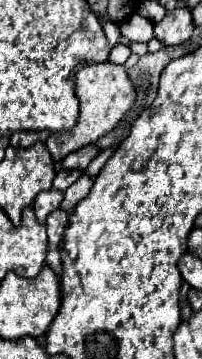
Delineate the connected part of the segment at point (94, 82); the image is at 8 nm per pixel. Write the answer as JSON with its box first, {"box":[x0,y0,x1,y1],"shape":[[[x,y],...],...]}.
{"box":[45,61,135,165],"shape":[[[105,61],[101,65],[83,65],[75,75],[75,93],[79,99],[79,119],[77,119],[75,127],[65,133],[55,131],[45,141],[45,147],[51,153],[51,159],[55,165],[59,165],[69,153],[73,153],[85,145],[91,145],[99,137],[109,133],[135,103],[135,87],[133,87],[131,79],[127,77],[125,67],[109,63],[109,61]]]}

